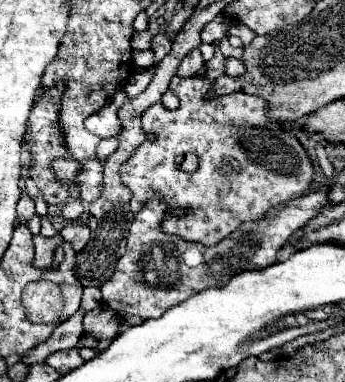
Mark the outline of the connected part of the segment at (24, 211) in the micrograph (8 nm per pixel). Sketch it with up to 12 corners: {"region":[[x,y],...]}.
{"region":[[22,189],[18,201],[18,217],[34,215],[34,201]]}

